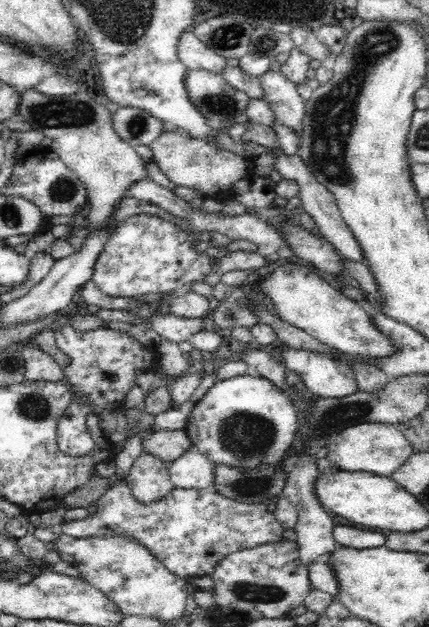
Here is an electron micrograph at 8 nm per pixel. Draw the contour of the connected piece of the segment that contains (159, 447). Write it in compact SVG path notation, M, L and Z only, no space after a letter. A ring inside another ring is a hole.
M155 430L142 438L143 452L169 464L184 456L193 445L185 430Z

